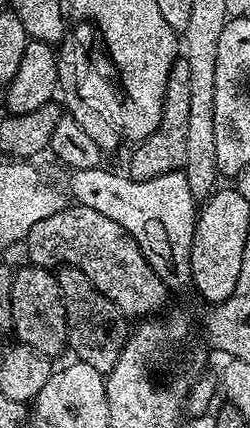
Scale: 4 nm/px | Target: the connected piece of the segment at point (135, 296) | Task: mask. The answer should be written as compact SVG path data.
M84 205L66 206L54 215L33 223L29 229L29 235L23 242L23 248L27 251L28 262L40 268L68 267L82 271L86 278L97 287L97 291L101 291L107 299L114 303L115 308L124 318L146 318L159 311L154 311L154 309L161 308L163 300L169 296L167 286L153 271L153 267L149 267L145 255L141 255L133 237L119 223L113 222L113 219Z

